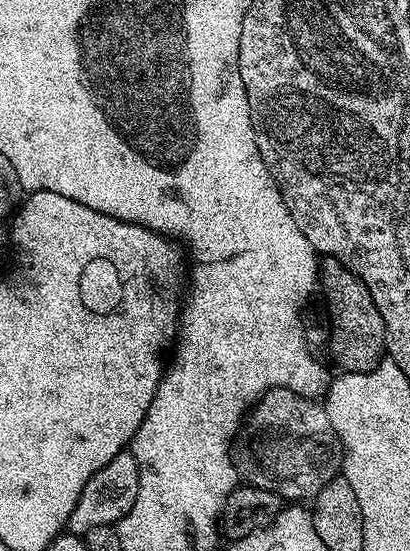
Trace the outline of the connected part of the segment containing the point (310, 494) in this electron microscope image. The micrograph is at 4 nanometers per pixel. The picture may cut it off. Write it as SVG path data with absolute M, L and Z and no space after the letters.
M284 388L270 390L254 403L244 419L238 445L236 469L239 475L249 485L264 488L294 504L301 503L303 500L313 500L320 492L320 488L324 488L324 484L328 484L340 474L343 452L336 441L334 424L328 420L326 415L325 405L319 404L313 398L305 398Z

